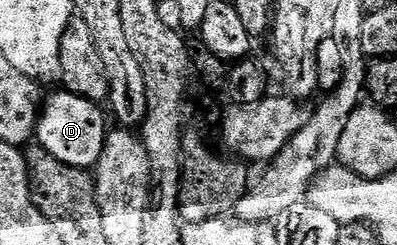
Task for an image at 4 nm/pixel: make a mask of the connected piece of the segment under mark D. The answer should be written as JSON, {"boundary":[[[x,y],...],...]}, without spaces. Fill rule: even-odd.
{"boundary":[[[60,91],[46,100],[37,123],[36,140],[40,148],[46,149],[55,159],[71,167],[92,170],[103,155],[107,126],[101,114],[102,106],[68,91]]]}

